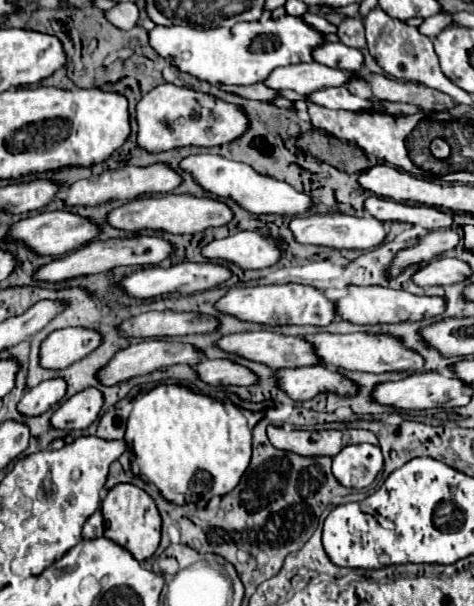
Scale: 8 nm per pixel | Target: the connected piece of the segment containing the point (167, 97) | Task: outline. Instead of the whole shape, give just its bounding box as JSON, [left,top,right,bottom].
[136,85,248,153]

